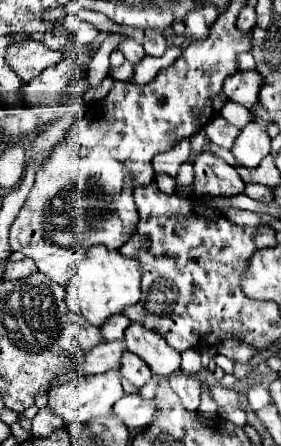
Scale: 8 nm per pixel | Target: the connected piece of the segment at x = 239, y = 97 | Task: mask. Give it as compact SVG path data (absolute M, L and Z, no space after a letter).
M247 70L247 72L235 72L233 76L229 76L223 90L233 102L243 104L245 108L251 108L255 102L259 102L261 86L263 86L263 76L255 70Z

